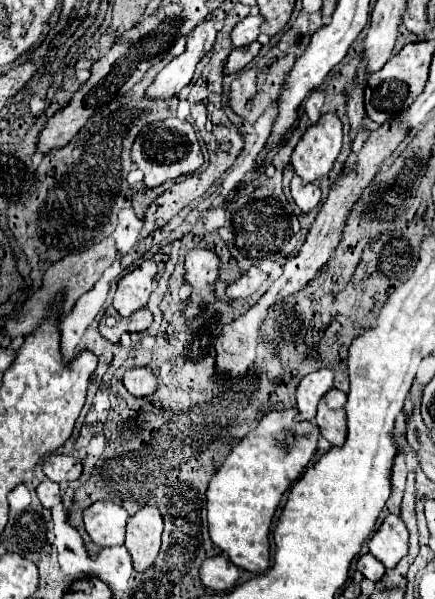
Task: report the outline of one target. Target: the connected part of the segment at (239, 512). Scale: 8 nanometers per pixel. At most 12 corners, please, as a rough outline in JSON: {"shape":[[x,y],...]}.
{"shape":[[267,414],[209,482],[209,536],[235,566],[269,568],[281,496],[319,428]]}

